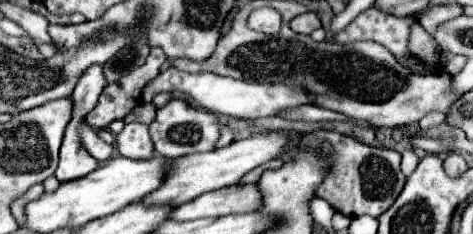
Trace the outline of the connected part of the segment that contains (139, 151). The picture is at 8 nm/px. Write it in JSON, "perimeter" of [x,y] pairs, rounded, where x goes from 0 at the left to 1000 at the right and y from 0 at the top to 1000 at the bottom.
{"perimeter":[[[268,526],[243,585],[243,620],[252,654],[273,679],[319,679],[328,654],[311,534],[302,526]]]}

